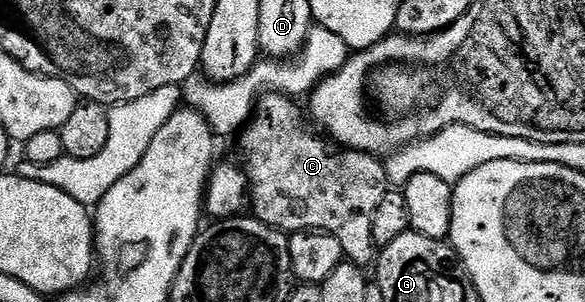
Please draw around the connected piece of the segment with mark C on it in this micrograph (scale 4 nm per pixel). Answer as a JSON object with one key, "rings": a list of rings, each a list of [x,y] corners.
{"rings":[[[263,92],[257,99],[252,116],[241,130],[242,157],[246,160],[244,172],[248,193],[252,198],[253,216],[287,235],[307,231],[336,235],[336,239],[340,239],[342,256],[349,264],[373,266],[376,246],[372,239],[372,215],[376,215],[376,206],[388,192],[386,166],[375,154],[345,148],[327,139],[321,132],[306,133],[311,122],[303,106],[301,109],[297,103],[299,102],[293,96],[280,92]]]}

